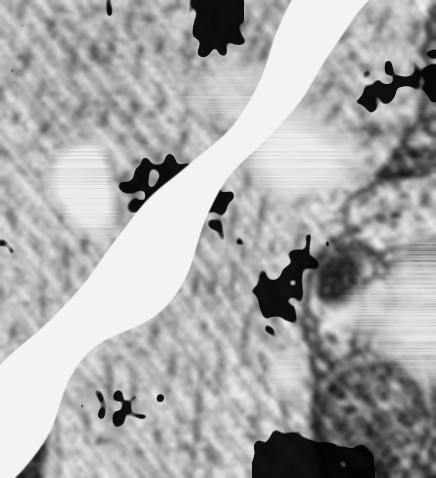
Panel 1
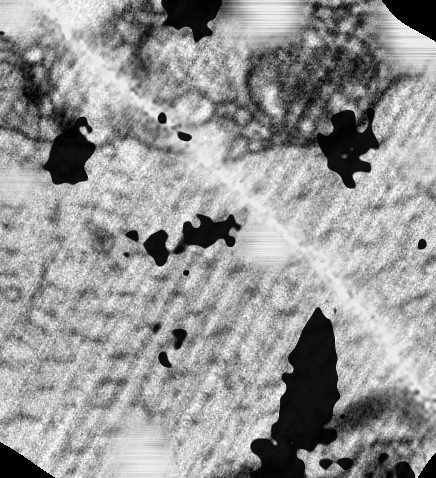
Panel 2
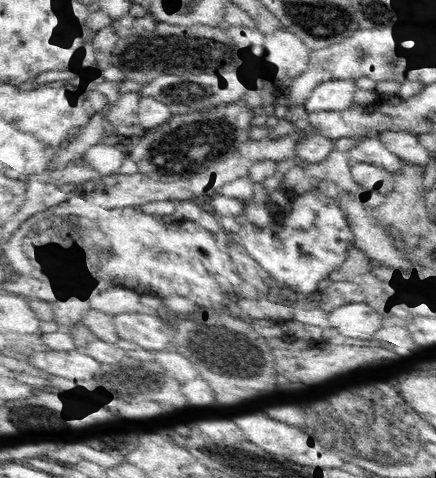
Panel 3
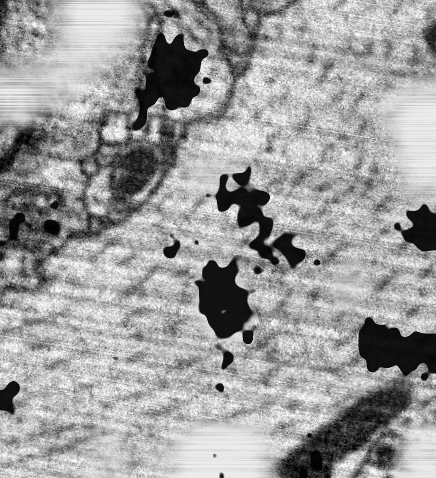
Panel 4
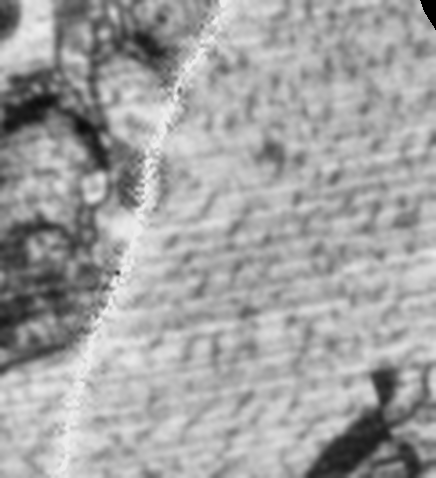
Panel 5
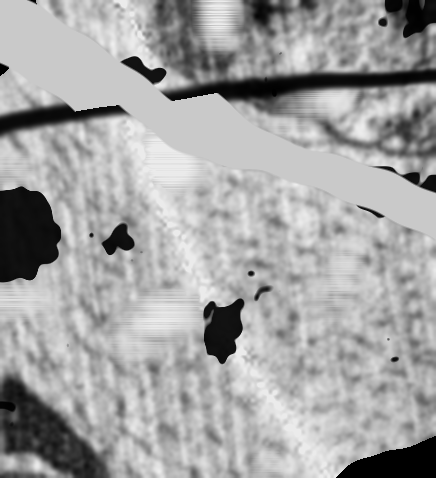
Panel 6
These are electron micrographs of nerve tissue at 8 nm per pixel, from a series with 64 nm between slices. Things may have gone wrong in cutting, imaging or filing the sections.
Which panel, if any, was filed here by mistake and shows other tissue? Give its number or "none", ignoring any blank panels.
3

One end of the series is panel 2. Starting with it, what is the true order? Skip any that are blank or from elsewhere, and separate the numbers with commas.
2, 5, 1, 6, 4

